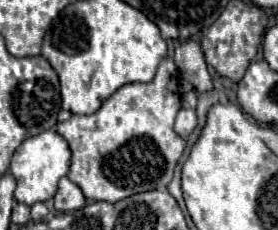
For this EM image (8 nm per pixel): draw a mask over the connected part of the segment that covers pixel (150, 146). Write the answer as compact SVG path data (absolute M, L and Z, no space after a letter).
M163 58L151 84L125 84L115 94L111 94L91 116L71 116L65 122L57 122L57 134L61 134L71 148L71 168L67 174L69 180L81 188L87 200L105 202L119 202L145 190L165 190L173 178L175 164L185 150L185 140L179 138L173 130L179 108L179 72L173 58Z

